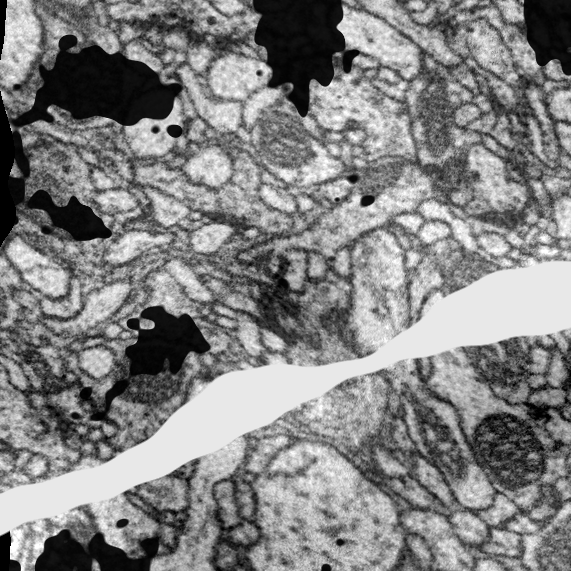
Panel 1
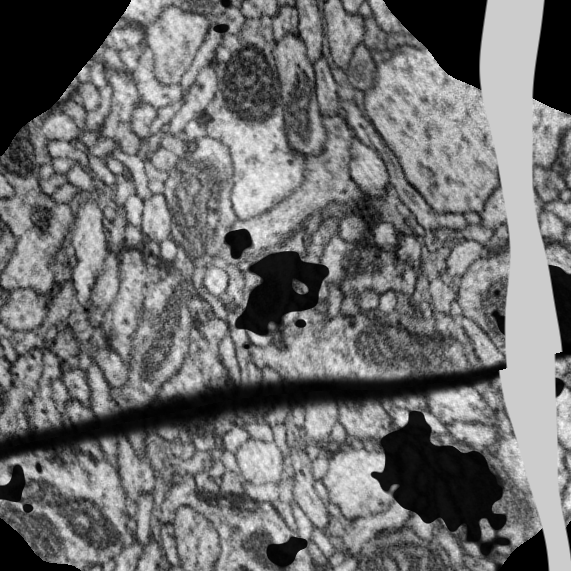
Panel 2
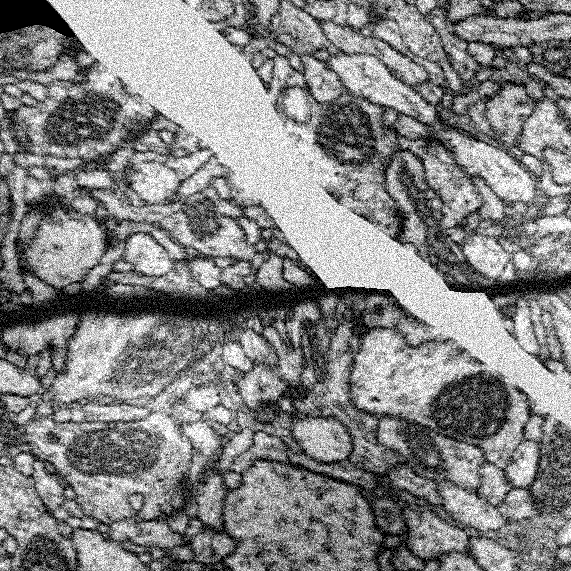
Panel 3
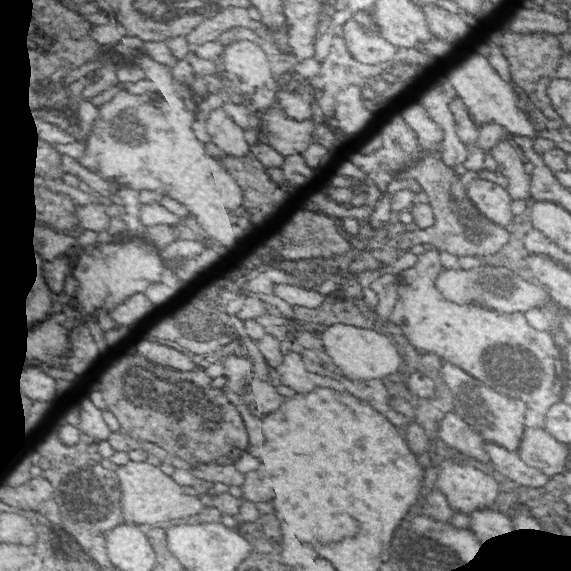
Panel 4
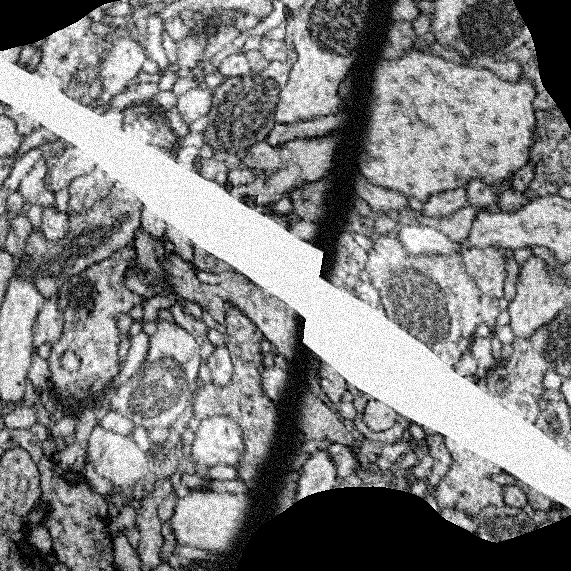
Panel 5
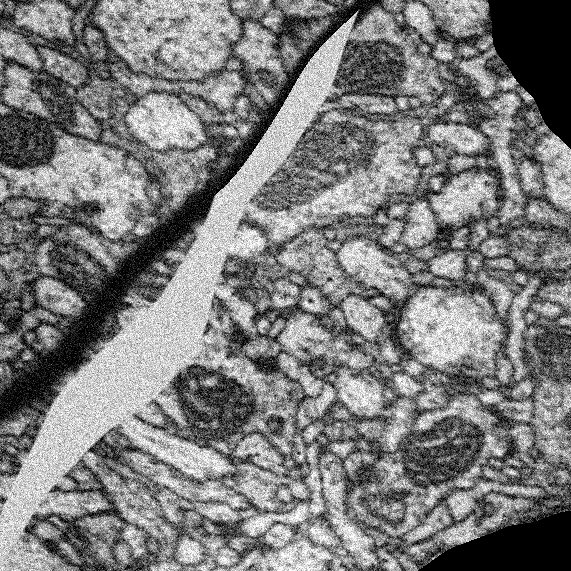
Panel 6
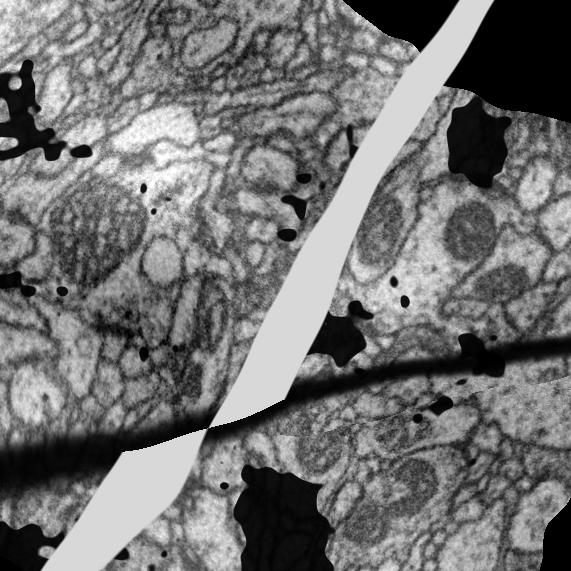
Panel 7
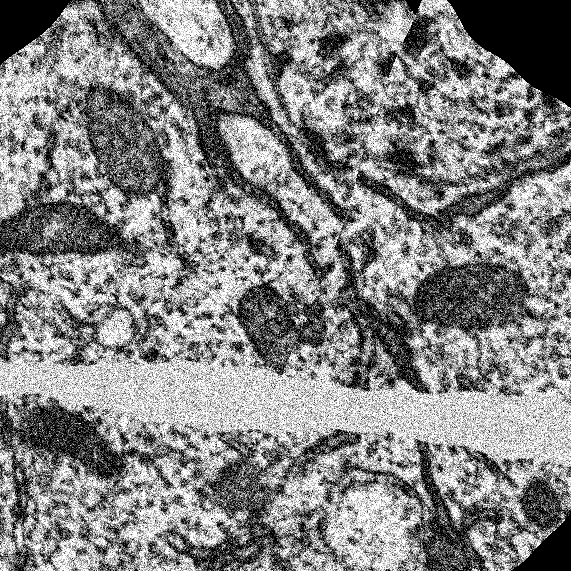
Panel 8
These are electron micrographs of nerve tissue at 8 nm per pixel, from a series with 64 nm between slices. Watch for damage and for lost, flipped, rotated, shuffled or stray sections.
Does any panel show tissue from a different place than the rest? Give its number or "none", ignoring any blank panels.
8

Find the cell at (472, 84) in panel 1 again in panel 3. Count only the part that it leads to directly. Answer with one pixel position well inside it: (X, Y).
(435, 94)

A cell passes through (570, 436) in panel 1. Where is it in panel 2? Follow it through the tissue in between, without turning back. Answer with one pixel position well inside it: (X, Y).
(201, 93)

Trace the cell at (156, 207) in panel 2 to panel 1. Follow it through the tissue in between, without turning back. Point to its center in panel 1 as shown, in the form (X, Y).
(496, 245)

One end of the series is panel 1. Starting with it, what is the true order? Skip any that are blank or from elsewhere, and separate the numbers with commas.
1, 5, 2, 3, 6, 4, 7

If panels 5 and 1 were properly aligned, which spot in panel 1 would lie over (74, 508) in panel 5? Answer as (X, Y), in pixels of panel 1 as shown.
(213, 21)

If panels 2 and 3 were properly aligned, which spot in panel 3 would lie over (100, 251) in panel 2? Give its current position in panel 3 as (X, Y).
(503, 188)

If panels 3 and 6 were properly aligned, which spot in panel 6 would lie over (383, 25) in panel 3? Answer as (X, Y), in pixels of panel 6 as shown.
(188, 516)

